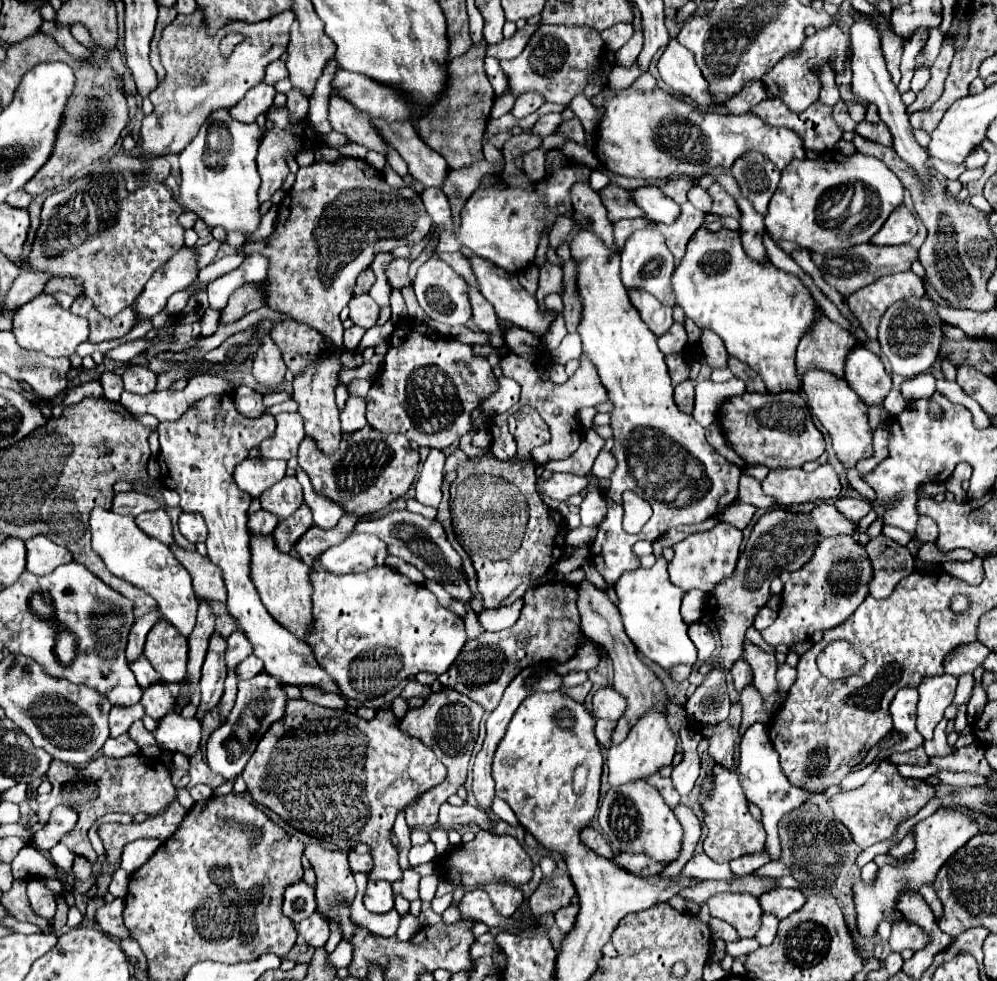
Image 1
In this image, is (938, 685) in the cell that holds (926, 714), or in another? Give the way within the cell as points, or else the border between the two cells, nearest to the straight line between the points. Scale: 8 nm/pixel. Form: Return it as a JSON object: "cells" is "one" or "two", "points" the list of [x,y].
{"cells":"one","points":[[926,709]]}

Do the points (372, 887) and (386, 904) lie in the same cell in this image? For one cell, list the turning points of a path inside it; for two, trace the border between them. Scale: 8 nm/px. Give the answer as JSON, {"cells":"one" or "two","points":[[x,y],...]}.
{"cells":"one","points":[[381,897]]}

